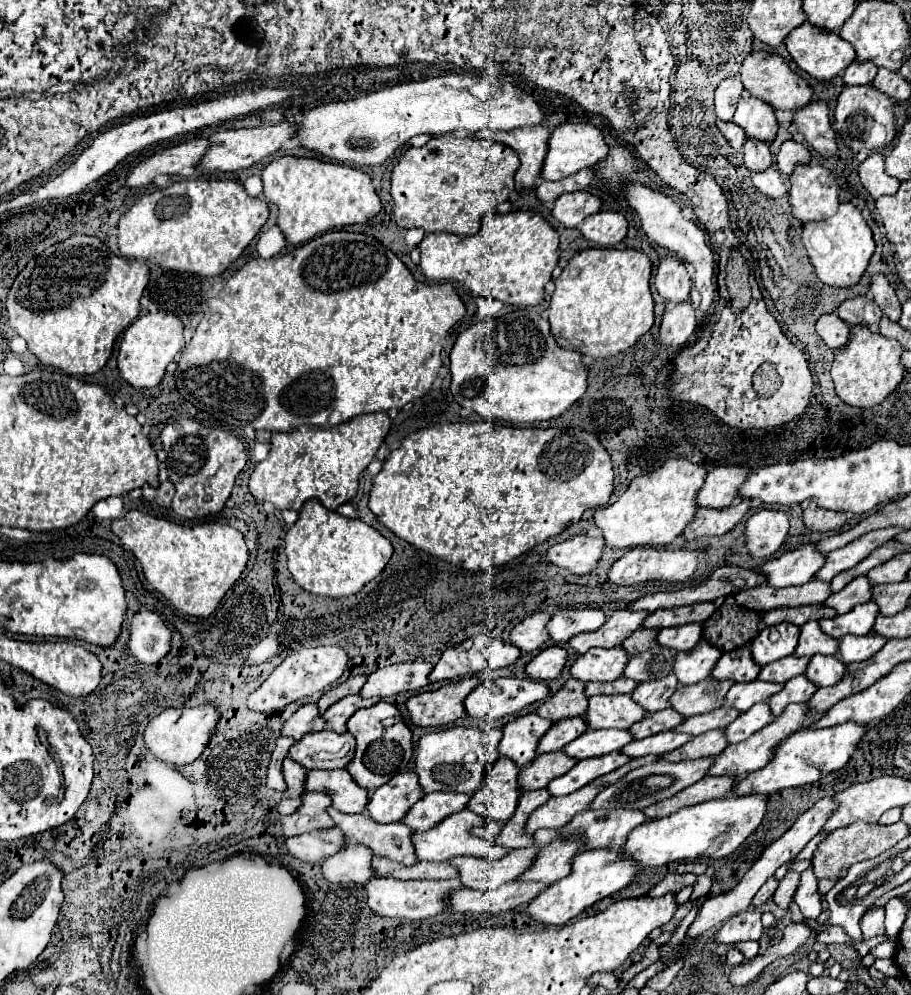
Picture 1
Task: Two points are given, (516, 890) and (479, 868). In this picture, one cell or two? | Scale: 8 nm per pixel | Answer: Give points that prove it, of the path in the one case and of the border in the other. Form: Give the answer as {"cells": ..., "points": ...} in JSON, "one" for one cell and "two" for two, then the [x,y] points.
{"cells":"two","points":[[465,887],[488,891],[498,889],[501,885],[518,879]]}

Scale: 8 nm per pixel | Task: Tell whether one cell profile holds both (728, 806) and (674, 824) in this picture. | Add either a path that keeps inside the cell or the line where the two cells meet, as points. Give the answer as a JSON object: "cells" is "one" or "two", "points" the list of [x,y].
{"cells":"one","points":[[698,811]]}

